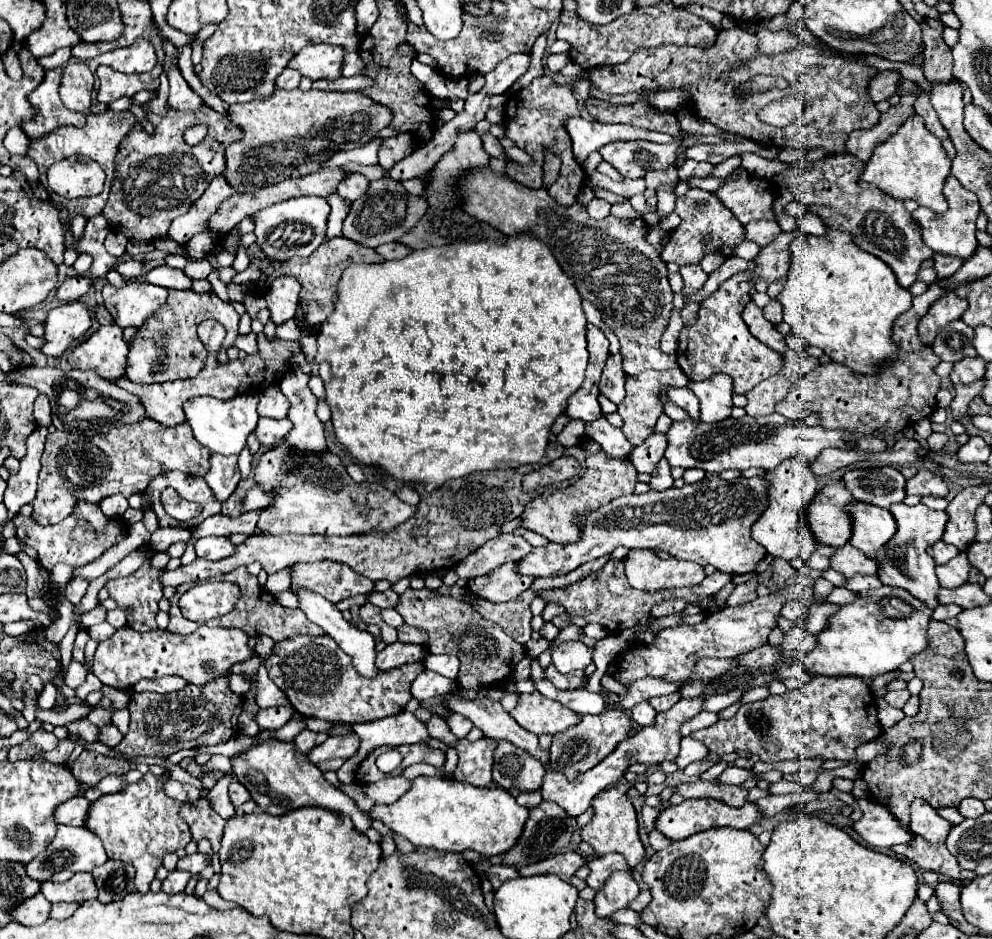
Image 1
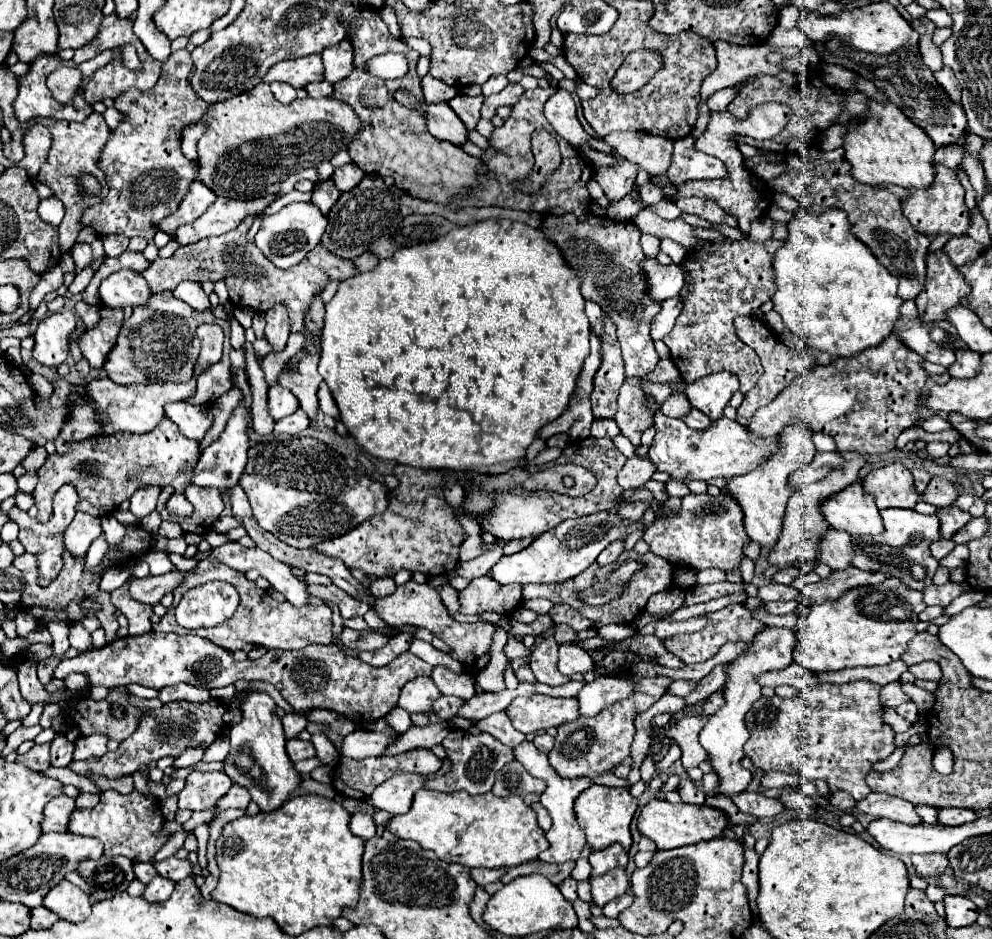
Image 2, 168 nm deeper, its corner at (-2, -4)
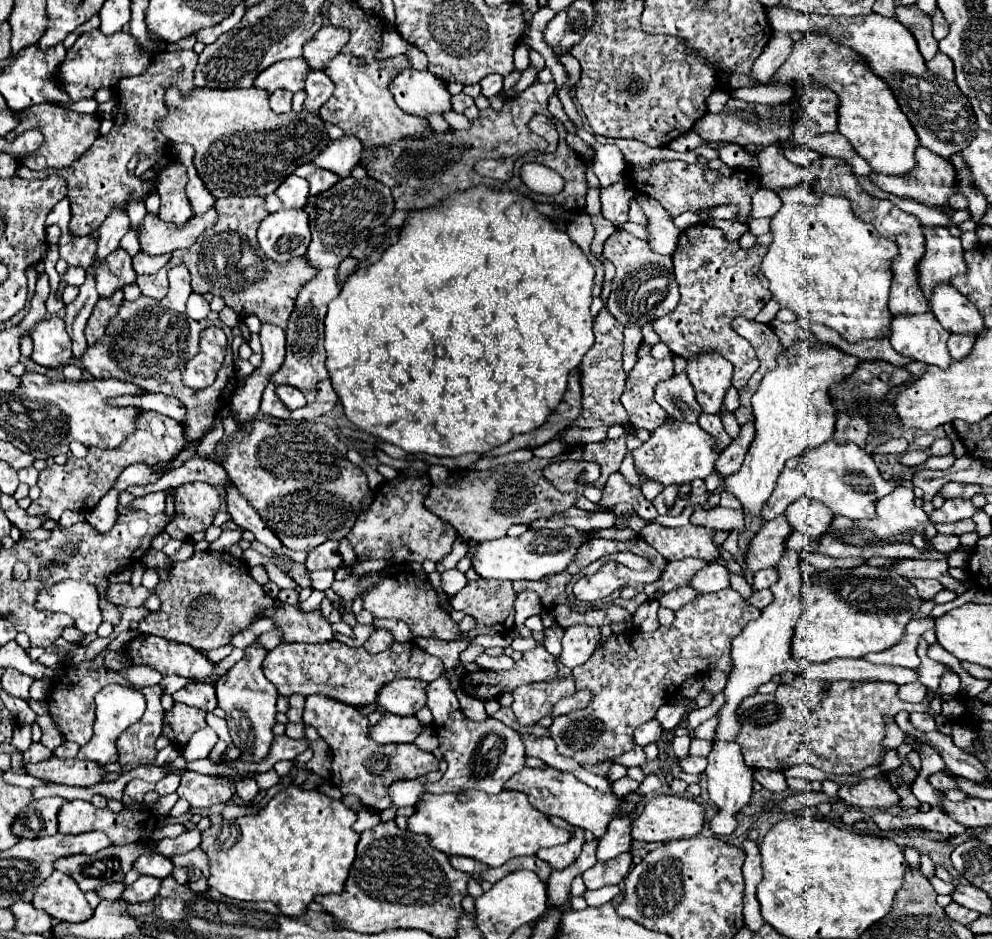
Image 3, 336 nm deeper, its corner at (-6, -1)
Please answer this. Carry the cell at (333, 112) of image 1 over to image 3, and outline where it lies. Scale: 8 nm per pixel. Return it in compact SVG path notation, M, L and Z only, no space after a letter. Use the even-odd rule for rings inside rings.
M169 87L165 91L167 117L159 121L159 131L171 143L189 143L195 149L193 165L197 175L211 191L213 197L229 197L229 195L269 195L273 193L281 181L293 173L293 169L301 163L309 163L327 143L323 121L317 119L315 125L299 121L297 113L289 111L285 115L277 115L269 107L269 95L261 89L193 89L191 95L183 95L177 87Z

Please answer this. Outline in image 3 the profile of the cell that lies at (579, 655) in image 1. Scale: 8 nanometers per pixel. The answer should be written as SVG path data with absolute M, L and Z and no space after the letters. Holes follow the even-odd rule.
M591 625L567 627L565 635L561 639L563 651L559 655L559 661L569 669L583 665L589 659L589 655L595 651L599 641L601 641L599 627L591 627Z

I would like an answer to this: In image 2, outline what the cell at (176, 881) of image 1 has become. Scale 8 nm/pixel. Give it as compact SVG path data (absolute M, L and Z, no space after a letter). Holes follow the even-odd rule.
M157 876L147 884L143 898L147 902L165 902L173 894L173 890L175 890L175 882L167 882L163 876Z

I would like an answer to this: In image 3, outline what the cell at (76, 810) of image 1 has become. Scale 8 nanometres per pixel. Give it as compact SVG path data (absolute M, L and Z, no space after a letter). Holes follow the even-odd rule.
M47 797L29 803L19 813L19 819L15 819L15 823L11 825L11 831L15 831L15 835L19 837L29 837L29 839L55 835L57 811L61 809L63 803L67 803L67 799L63 797Z

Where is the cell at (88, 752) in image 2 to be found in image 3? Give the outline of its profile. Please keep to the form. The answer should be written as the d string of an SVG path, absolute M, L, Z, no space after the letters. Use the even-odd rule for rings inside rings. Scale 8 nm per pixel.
M107 685L103 687L97 695L95 695L95 733L93 739L83 745L79 749L79 759L85 761L95 761L95 763L115 763L117 761L117 749L115 749L115 741L119 739L119 735L133 725L139 717L142 717L146 709L146 701L143 693L135 687L125 687L125 685Z

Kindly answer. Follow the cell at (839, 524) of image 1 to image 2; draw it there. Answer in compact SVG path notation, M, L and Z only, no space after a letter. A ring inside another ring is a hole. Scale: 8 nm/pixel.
M845 452L841 456L845 458L845 466L843 468L833 470L827 478L823 478L823 480L819 480L815 484L809 484L807 488L797 490L791 496L791 500L787 504L785 518L783 518L783 532L779 536L779 542L769 552L769 562L771 564L783 568L787 564L809 562L809 560L819 558L819 542L821 542L821 536L827 534L827 530L829 530L829 524L821 516L821 506L823 506L823 502L829 496L835 496L835 494L839 494L839 490L845 490L851 484L851 480L857 480L857 472L865 464L863 458L861 458L861 454L857 454L857 452Z

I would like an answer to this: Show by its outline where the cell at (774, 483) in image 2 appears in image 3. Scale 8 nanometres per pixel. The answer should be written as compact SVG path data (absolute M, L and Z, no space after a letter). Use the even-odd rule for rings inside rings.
M817 339L795 341L777 355L777 365L761 379L751 397L755 439L751 441L741 469L725 479L727 493L735 495L753 519L761 519L761 509L773 493L785 461L833 437L837 411L835 403L831 403L831 385L841 383L857 365L857 357Z

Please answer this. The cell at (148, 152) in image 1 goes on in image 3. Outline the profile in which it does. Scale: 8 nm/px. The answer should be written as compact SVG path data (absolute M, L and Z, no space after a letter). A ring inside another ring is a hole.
M193 49L185 51L161 51L151 59L151 67L137 77L127 77L119 81L119 119L113 121L113 129L105 137L97 137L97 141L69 167L63 169L45 169L41 171L30 170L24 165L20 165L15 175L24 179L44 179L51 174L59 175L67 181L67 197L71 203L71 221L69 221L69 231L73 235L89 235L93 227L101 225L105 217L111 213L115 205L125 207L125 201L129 197L143 199L149 189L155 187L157 181L141 181L135 177L129 169L127 163L131 161L133 155L159 155L159 165L155 167L155 173L159 173L165 165L171 163L169 151L169 141L167 137L157 129L157 121L167 115L167 107L163 103L165 89L171 85L177 85L181 93L191 93L193 87L193 71L197 65L197 53Z

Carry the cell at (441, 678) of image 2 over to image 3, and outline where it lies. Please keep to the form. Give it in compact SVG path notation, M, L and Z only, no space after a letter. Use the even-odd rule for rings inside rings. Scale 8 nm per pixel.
M439 677L427 685L427 707L431 709L433 715L433 727L439 739L439 749L449 765L441 781L425 785L427 791L447 793L477 789L485 793L501 793L505 781L523 769L525 745L519 733L497 719L485 719L483 723L467 719L460 709L455 691L449 689L445 677Z

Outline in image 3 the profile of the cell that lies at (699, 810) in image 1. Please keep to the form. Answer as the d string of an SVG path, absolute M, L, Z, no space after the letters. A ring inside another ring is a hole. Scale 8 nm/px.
M657 795L649 799L641 815L631 825L631 837L635 841L673 841L683 837L695 837L705 825L705 809L697 801L681 795Z

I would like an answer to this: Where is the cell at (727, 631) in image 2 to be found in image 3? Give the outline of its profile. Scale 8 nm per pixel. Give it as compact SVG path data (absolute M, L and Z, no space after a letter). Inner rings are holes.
M725 587L717 593L699 595L687 605L683 605L675 613L675 621L671 627L659 627L657 631L643 633L637 629L629 629L625 633L613 633L607 641L603 641L597 651L585 661L581 667L573 669L577 689L589 689L593 699L583 711L573 711L553 719L549 733L557 743L557 753L575 759L577 763L603 763L611 757L617 757L625 751L633 749L633 731L645 721L655 717L655 711L667 703L675 693L681 691L681 685L691 675L703 675L711 669L719 669L723 673L731 671L731 641L743 631L743 627L761 615L759 609L749 605L735 589Z

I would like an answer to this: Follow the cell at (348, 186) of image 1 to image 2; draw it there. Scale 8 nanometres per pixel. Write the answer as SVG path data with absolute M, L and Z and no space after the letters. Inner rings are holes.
M347 164L347 166L341 166L341 168L335 168L333 172L333 182L335 186L345 192L345 190L353 190L361 180L363 180L365 172L359 170L359 166L355 164Z

